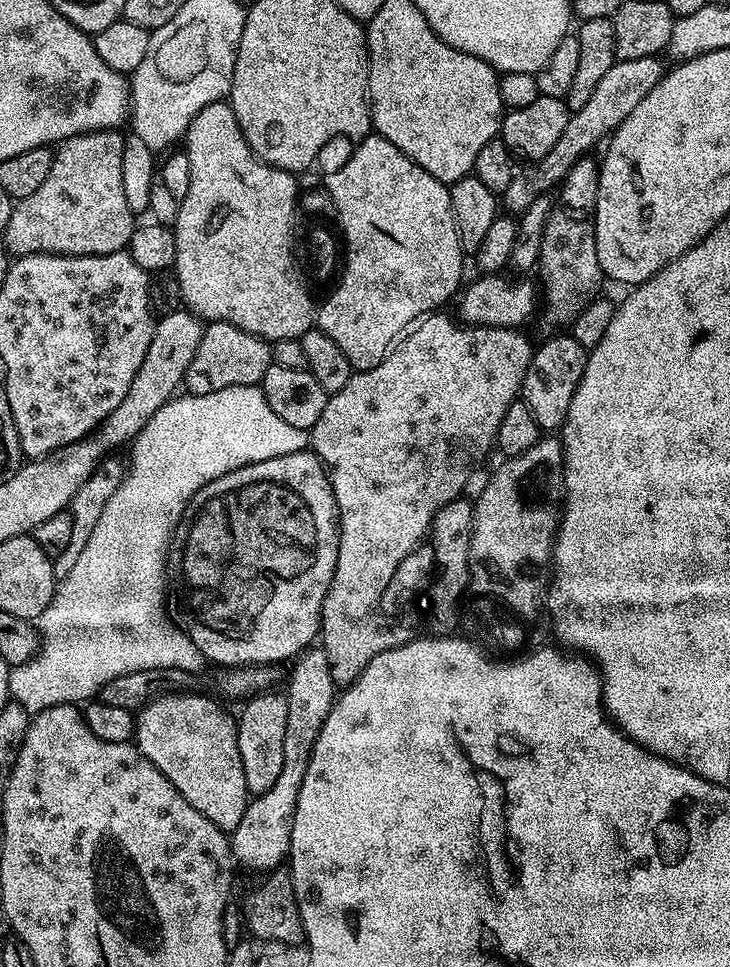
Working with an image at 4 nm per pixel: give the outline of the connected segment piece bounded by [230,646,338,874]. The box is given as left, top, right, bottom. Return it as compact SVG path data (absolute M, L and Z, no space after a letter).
M312 646L300 653L292 673L288 676L286 695L286 738L282 745L282 771L278 774L274 786L266 790L266 794L252 796L246 806L246 814L242 814L242 822L230 834L232 858L237 865L249 868L252 872L267 874L274 868L281 867L287 861L290 850L290 830L292 829L292 815L298 806L298 790L302 790L302 778L306 778L306 766L310 766L310 754L314 750L314 742L318 742L318 734L322 730L326 718L332 713L334 697L337 695L337 685L332 683L330 663L320 646Z

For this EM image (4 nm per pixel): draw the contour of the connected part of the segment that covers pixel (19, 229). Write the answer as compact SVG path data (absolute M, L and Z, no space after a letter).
M109 130L107 132L87 132L84 136L72 136L63 141L55 149L52 165L50 166L50 174L46 178L46 182L42 182L42 186L34 194L30 194L30 198L22 198L15 201L12 213L10 214L10 222L6 226L6 230L2 233L4 240L3 247L7 249L13 257L33 256L34 254L50 254L51 256L101 256L102 254L110 254L111 252L122 252L128 247L128 239L132 237L134 227L134 213L126 204L125 191L122 190L122 152L123 152L124 136L119 131Z

